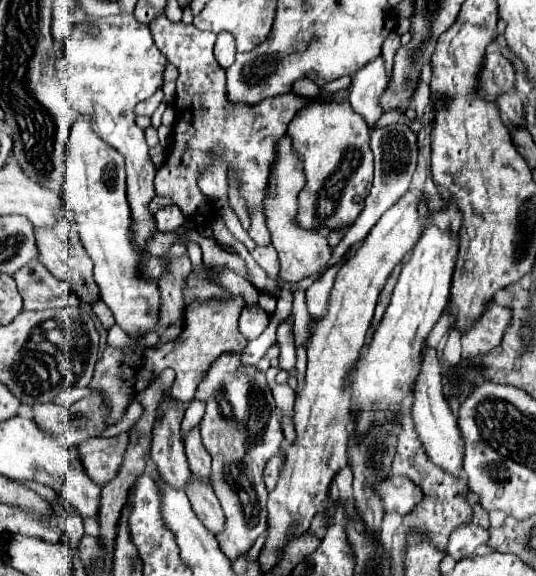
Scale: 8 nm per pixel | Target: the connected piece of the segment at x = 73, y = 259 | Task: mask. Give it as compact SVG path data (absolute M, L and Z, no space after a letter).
M59 217L57 223L51 227L35 229L35 241L37 241L37 251L39 251L37 261L41 261L41 265L45 265L57 279L69 283L81 301L93 303L99 299L99 289L97 289L97 283L93 279L93 263L81 245L69 243L69 231L67 229L69 229L69 225L67 225L65 217Z

